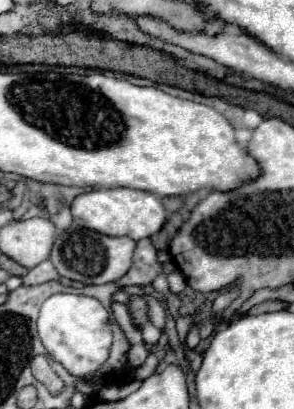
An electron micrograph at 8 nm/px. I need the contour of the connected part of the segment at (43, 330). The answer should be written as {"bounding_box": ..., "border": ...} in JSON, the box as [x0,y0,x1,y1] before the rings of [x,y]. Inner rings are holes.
{"bounding_box":[37,293,113,375],"border":[[[73,293],[51,295],[41,307],[37,329],[41,343],[45,345],[49,355],[73,375],[95,373],[99,365],[103,365],[105,359],[109,357],[109,349],[113,341],[109,311],[95,297],[73,295]]]}

